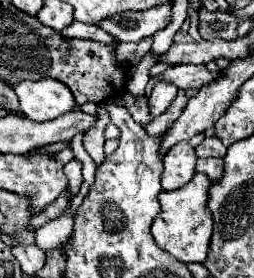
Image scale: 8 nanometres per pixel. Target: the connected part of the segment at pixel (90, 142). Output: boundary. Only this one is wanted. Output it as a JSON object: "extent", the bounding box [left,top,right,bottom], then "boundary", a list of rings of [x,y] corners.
{"extent":[82,106,110,164],"boundary":[[[98,106],[96,114],[98,114],[98,124],[94,128],[90,128],[90,132],[84,134],[82,144],[84,144],[86,152],[94,158],[94,162],[100,164],[104,160],[104,142],[106,142],[104,128],[110,122],[110,116],[106,114],[106,108],[102,108],[102,106]]]}

